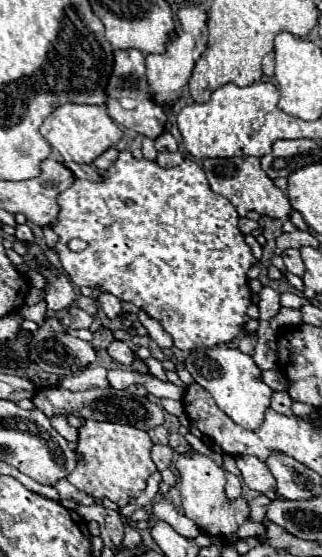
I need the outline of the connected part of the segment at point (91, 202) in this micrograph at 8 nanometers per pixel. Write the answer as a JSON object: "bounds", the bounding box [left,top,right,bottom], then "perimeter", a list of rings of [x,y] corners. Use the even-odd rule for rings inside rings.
{"bounds":[53,150,257,350],"perimeter":[[[123,150],[123,154],[119,154],[115,164],[107,170],[103,182],[75,180],[75,184],[71,188],[67,188],[63,194],[59,194],[59,206],[61,206],[59,222],[53,226],[53,230],[59,236],[59,242],[57,242],[55,250],[57,250],[59,258],[61,258],[63,270],[71,278],[71,282],[75,286],[89,286],[89,288],[99,286],[103,292],[111,292],[113,296],[117,296],[123,302],[133,302],[135,306],[145,310],[151,318],[161,322],[161,326],[173,336],[175,348],[179,348],[179,350],[195,350],[195,348],[211,348],[211,346],[217,346],[217,344],[229,344],[243,332],[243,326],[251,320],[247,316],[247,308],[251,304],[251,292],[249,292],[249,286],[247,286],[247,270],[257,260],[253,258],[251,248],[245,244],[245,238],[243,238],[243,234],[237,228],[239,216],[235,214],[235,208],[231,206],[231,202],[227,202],[227,198],[219,198],[219,194],[215,194],[209,188],[205,172],[193,160],[185,158],[185,162],[179,164],[179,166],[161,168],[157,162],[151,162],[151,160],[145,160],[145,158],[143,160],[135,160],[129,150]],[[73,238],[85,240],[87,248],[81,250],[81,252],[71,252],[67,248],[67,244]]]}

